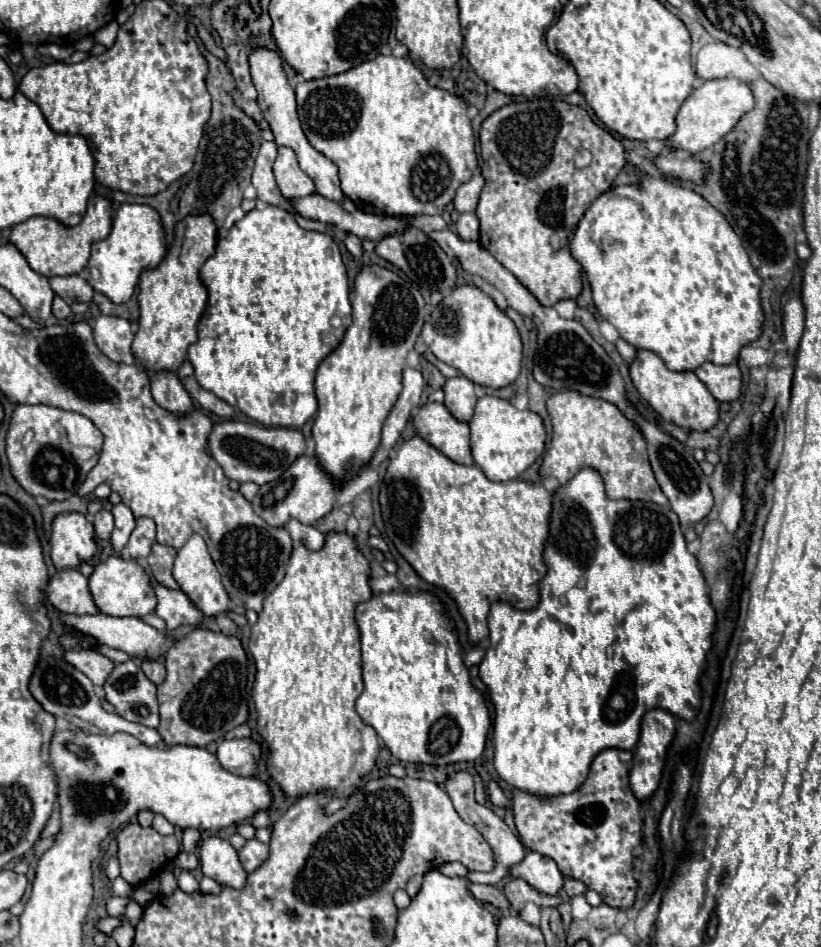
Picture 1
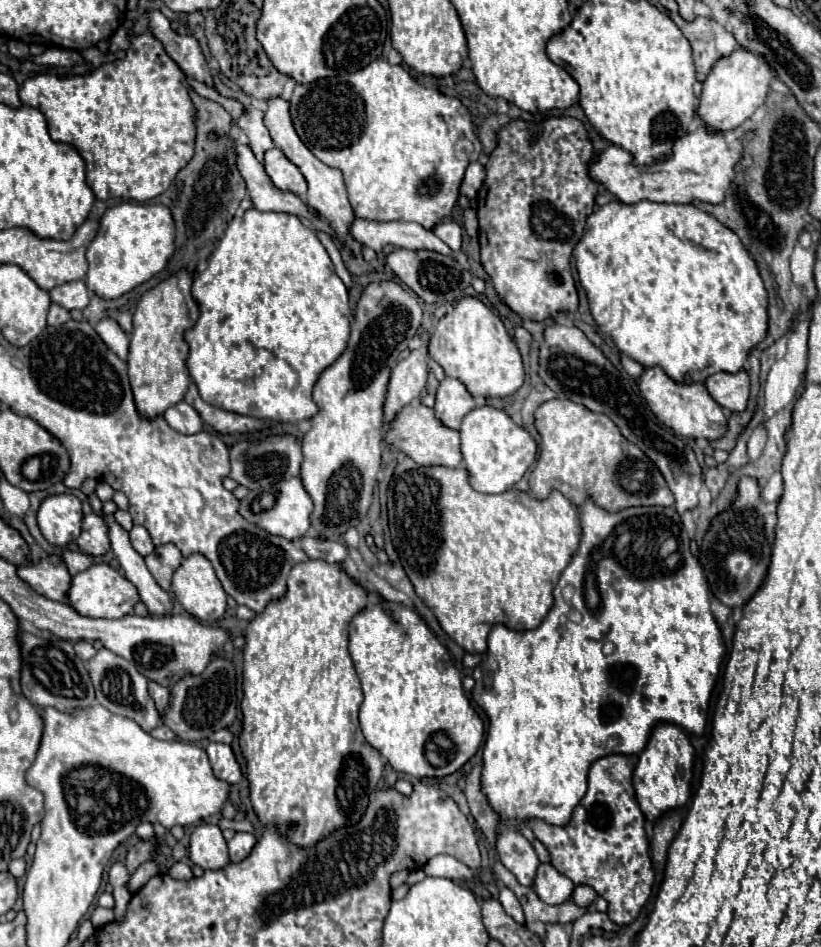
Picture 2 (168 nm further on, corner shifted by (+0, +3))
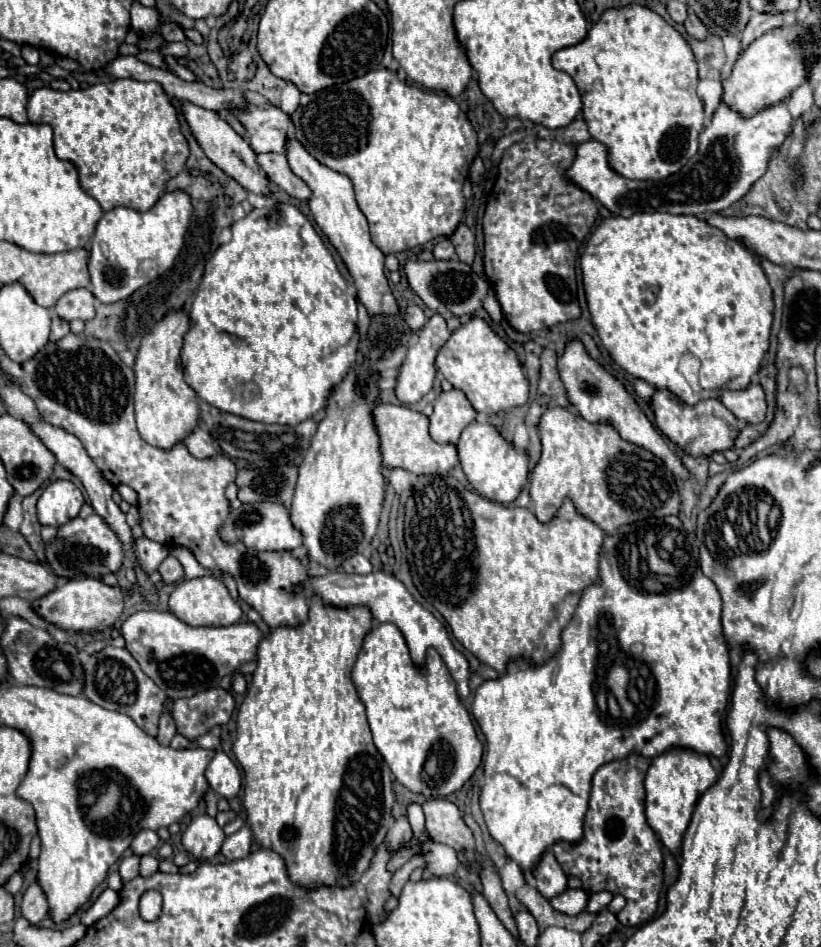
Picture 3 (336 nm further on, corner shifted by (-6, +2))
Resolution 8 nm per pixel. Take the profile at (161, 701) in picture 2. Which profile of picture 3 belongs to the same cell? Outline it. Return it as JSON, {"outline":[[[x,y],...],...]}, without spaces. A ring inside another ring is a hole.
{"outline":[[[168,700],[168,704],[166,704],[166,712],[160,718],[160,730],[158,730],[158,736],[156,736],[156,740],[162,746],[168,746],[170,740],[174,738],[174,734],[176,734],[176,724],[174,724],[174,720],[170,716],[170,708],[172,708],[172,700]]]}

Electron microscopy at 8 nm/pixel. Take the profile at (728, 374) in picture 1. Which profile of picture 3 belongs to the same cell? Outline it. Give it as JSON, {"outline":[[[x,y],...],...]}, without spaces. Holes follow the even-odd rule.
{"outline":[[[750,384],[746,390],[724,390],[720,394],[722,404],[742,422],[758,424],[766,418],[766,398],[760,384]]]}

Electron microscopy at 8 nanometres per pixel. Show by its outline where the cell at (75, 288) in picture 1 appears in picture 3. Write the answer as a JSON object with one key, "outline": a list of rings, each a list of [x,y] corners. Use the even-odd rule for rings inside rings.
{"outline":[[[80,288],[80,290],[70,290],[68,294],[64,294],[54,312],[58,314],[58,318],[64,318],[66,322],[70,320],[92,320],[94,318],[94,294],[86,288]]]}

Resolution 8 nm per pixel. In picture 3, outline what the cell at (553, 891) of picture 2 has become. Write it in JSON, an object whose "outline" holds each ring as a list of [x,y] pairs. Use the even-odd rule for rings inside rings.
{"outline":[[[568,888],[568,890],[562,892],[560,896],[552,898],[550,904],[552,904],[558,912],[562,912],[562,914],[572,914],[572,916],[576,916],[576,914],[580,914],[580,912],[586,910],[588,894],[586,894],[584,890],[570,890],[570,888]]]}

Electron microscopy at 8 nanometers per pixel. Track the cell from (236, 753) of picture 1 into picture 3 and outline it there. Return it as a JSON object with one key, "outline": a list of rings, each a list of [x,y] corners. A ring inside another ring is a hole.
{"outline":[[[218,750],[216,756],[212,758],[212,762],[208,764],[206,780],[208,780],[210,788],[226,800],[234,798],[242,786],[242,778],[240,778],[236,764],[222,750]]]}

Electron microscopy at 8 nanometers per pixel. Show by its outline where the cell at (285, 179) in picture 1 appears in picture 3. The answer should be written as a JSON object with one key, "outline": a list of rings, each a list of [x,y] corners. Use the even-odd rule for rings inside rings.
{"outline":[[[260,154],[256,158],[256,162],[264,170],[264,174],[270,178],[270,182],[274,182],[288,196],[298,198],[298,200],[310,198],[312,192],[308,190],[304,180],[300,180],[296,174],[292,174],[288,160],[286,160],[286,154]]]}

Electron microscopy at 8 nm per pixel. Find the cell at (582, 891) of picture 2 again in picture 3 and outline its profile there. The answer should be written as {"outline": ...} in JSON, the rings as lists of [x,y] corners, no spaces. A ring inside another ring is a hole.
{"outline":[[[602,890],[602,892],[596,892],[596,894],[590,896],[586,910],[592,912],[592,914],[598,914],[598,912],[600,912],[602,908],[606,908],[610,902],[612,902],[612,894],[608,894],[608,890]]]}

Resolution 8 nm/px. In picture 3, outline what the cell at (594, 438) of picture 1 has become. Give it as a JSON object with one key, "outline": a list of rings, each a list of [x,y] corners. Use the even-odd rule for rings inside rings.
{"outline":[[[550,408],[540,418],[538,430],[542,440],[542,456],[530,474],[530,500],[538,522],[542,524],[550,522],[566,498],[572,500],[578,514],[598,524],[606,534],[616,534],[620,526],[632,524],[650,516],[664,518],[670,514],[674,516],[678,514],[680,496],[678,496],[674,476],[670,474],[670,480],[668,480],[668,472],[662,460],[658,460],[652,452],[622,440],[612,426],[586,422],[582,416],[574,416],[566,408]]]}

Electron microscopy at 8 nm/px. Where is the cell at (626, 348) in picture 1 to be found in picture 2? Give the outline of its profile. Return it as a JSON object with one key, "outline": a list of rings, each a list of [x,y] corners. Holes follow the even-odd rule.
{"outline":[[[622,353],[622,367],[628,371],[628,375],[632,375],[634,379],[638,379],[640,377],[640,373],[642,373],[642,365],[638,365],[634,359],[630,359],[630,357],[626,357],[624,353]]]}

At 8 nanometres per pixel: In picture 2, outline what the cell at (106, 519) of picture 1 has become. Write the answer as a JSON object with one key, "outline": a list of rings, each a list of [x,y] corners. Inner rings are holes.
{"outline":[[[90,513],[82,519],[82,533],[76,539],[78,547],[90,555],[104,555],[110,549],[106,533],[106,519],[98,513]]]}

